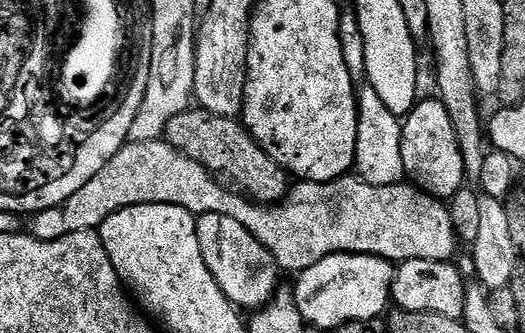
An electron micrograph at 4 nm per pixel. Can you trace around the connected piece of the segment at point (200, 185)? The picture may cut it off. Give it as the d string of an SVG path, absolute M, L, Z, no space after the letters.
M167 140L133 141L124 145L70 199L60 205L43 209L41 213L31 218L31 236L39 241L53 241L62 239L66 235L74 235L74 231L83 229L99 230L100 224L110 215L122 211L126 207L135 205L149 205L150 203L166 203L174 207L186 207L186 211L194 214L209 213L210 215L227 215L237 223L242 223L250 235L258 241L274 257L276 264L285 274L299 275L314 267L322 259L335 253L368 253L372 257L384 257L393 263L403 263L414 259L427 261L451 262L456 253L458 238L455 228L451 225L451 215L445 202L439 197L432 197L423 189L416 188L411 183L399 185L371 185L360 180L356 175L345 175L337 181L318 183L317 181L300 181L293 184L280 202L275 205L258 205L249 198L225 187L217 178L211 176L207 169L203 169L194 159L190 159L179 149L169 145Z

